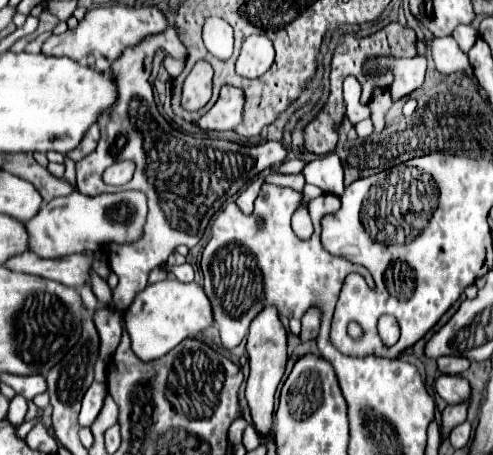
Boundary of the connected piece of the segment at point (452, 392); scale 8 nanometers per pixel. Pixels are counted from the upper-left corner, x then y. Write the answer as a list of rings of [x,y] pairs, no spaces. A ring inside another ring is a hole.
[[[442,374],[436,378],[434,388],[436,388],[438,396],[444,398],[448,404],[458,404],[458,402],[470,398],[470,384],[462,376]]]

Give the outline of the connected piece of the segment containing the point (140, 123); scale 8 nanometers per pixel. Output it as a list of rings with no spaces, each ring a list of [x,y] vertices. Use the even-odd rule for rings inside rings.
[[[174,27],[166,31],[144,38],[140,44],[126,48],[116,62],[112,62],[110,72],[118,90],[116,104],[110,108],[110,122],[106,126],[106,142],[100,142],[94,152],[84,156],[80,162],[76,162],[76,178],[78,178],[78,190],[86,196],[98,196],[104,192],[120,192],[120,190],[140,190],[148,198],[148,216],[144,224],[144,232],[140,240],[134,240],[134,244],[106,244],[104,254],[108,258],[108,266],[118,276],[118,286],[112,290],[112,302],[118,312],[124,312],[128,304],[132,304],[134,296],[142,292],[148,284],[150,270],[166,264],[168,256],[174,252],[178,244],[184,244],[188,248],[196,246],[202,238],[210,218],[214,212],[236,192],[240,192],[244,186],[248,186],[260,172],[264,172],[270,166],[282,164],[286,158],[286,146],[282,142],[264,142],[260,146],[240,146],[228,140],[212,140],[212,138],[194,138],[190,134],[174,130],[160,114],[154,102],[154,94],[150,88],[150,70],[152,70],[152,56],[154,50],[161,49],[166,55],[177,59],[186,59],[187,50],[178,37]],[[120,160],[132,160],[136,164],[134,176],[126,186],[112,188],[102,182],[102,172]]]

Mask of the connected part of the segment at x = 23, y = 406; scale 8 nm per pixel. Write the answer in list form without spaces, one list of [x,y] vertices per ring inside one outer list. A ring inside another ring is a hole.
[[[16,396],[12,402],[10,402],[10,410],[8,410],[8,416],[6,420],[12,422],[16,428],[24,422],[24,416],[26,416],[26,410],[28,410],[28,402],[24,396]]]

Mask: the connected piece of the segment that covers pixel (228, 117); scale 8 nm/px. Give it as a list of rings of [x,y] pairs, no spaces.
[[[222,86],[218,102],[196,120],[202,130],[232,130],[242,122],[244,92],[234,86]]]

